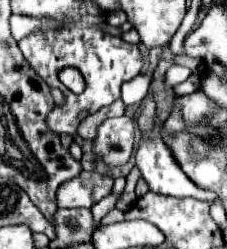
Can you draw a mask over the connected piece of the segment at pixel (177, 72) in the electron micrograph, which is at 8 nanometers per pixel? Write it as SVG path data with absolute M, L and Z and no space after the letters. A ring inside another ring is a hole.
M172 64L172 66L166 70L164 82L166 82L170 88L174 88L176 84L184 82L184 80L186 80L190 74L192 74L192 72L190 72L188 68L184 68L184 66L178 66L178 64Z

